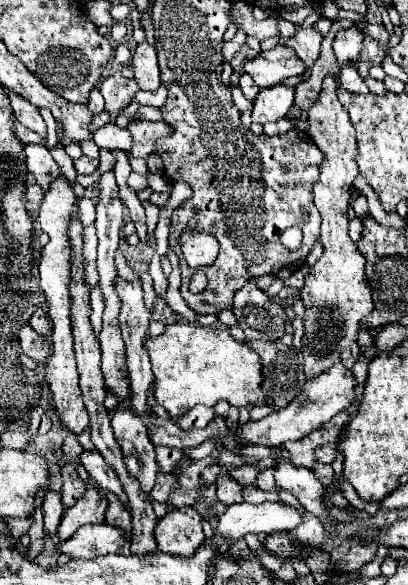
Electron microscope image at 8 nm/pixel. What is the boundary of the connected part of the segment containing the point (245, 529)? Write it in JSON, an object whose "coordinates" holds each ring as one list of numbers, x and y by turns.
{"coordinates":[[240,502,240,504,232,504,228,506,228,510,220,516,218,528,216,532,220,536,216,536,214,540,208,540,212,544,218,544,220,550,228,548,228,540,224,536,234,536,234,538,244,538,246,534,256,534,256,536,266,536,266,534,276,534,276,532,292,532,298,524,302,522,302,516,296,508,284,504,284,502,264,502,264,504,248,504,248,502]]}

